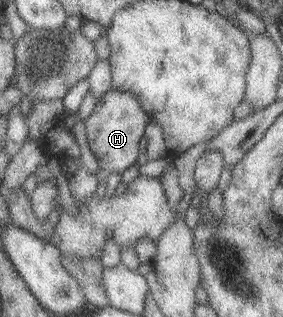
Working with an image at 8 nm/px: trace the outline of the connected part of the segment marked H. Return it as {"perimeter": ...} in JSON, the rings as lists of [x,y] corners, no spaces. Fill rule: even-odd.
{"perimeter":[[[109,89],[103,93],[84,119],[87,146],[97,160],[98,168],[107,174],[121,174],[139,159],[139,140],[149,122],[135,97],[129,92]]]}

